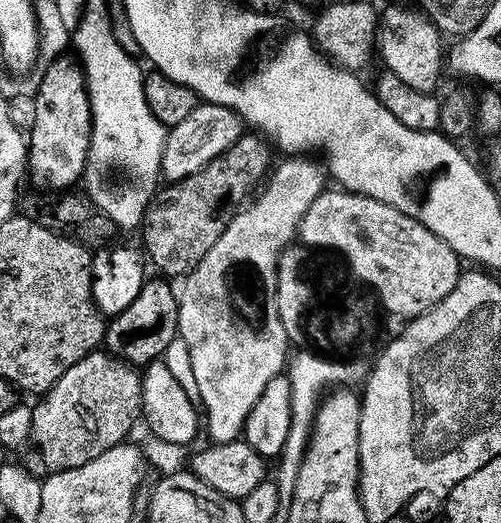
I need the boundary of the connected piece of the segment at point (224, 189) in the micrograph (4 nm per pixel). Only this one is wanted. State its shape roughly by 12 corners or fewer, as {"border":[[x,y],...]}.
{"border":[[244,134],[158,189],[142,247],[164,277],[188,276],[273,164]]}

